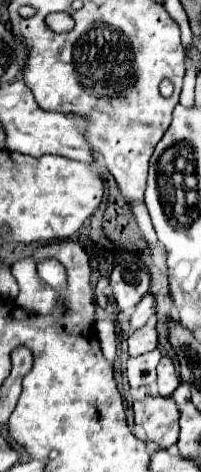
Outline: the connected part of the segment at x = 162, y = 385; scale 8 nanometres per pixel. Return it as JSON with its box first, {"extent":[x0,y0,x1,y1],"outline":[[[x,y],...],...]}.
{"extent":[157,355,179,397],"outline":[[[163,355],[161,361],[159,361],[157,385],[159,385],[159,395],[163,395],[163,397],[171,397],[171,393],[179,385],[179,375],[177,375],[177,371],[173,367],[173,361],[167,355]]]}

